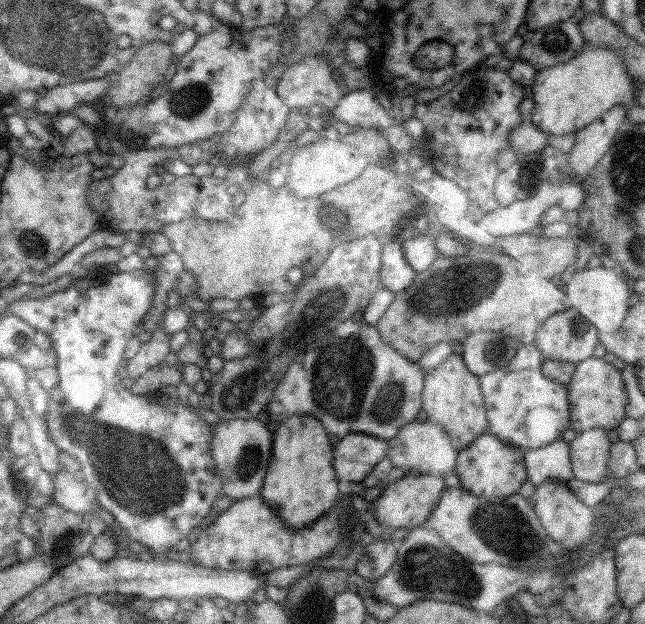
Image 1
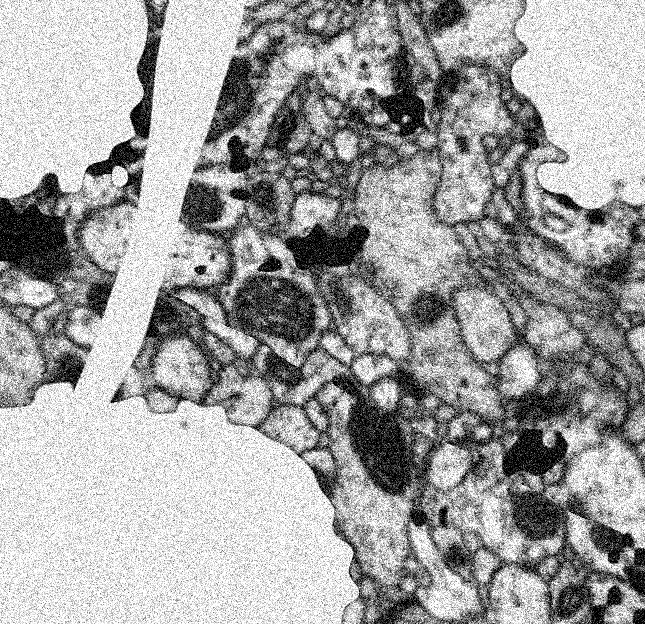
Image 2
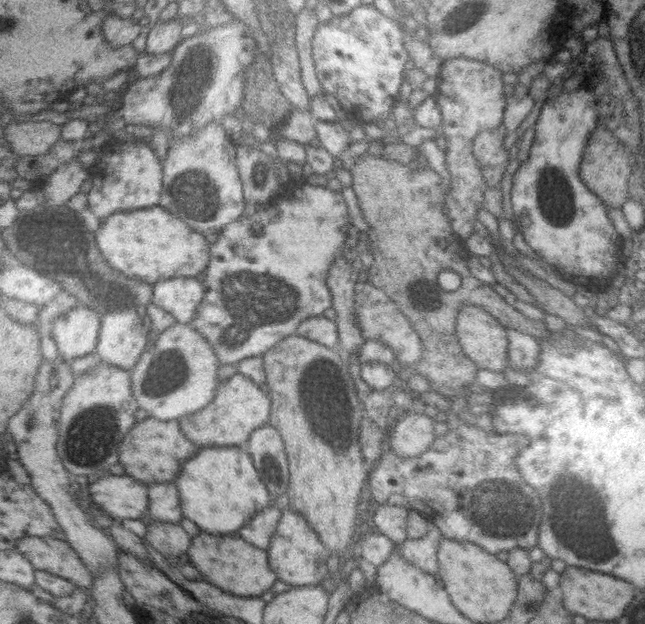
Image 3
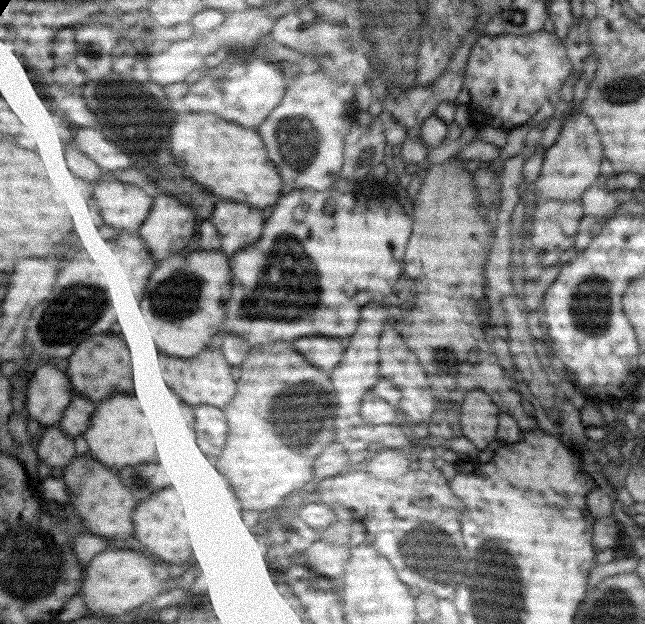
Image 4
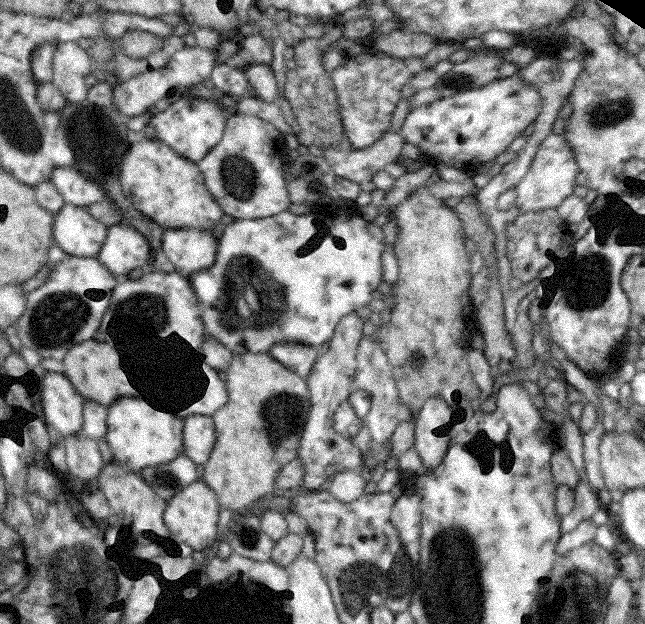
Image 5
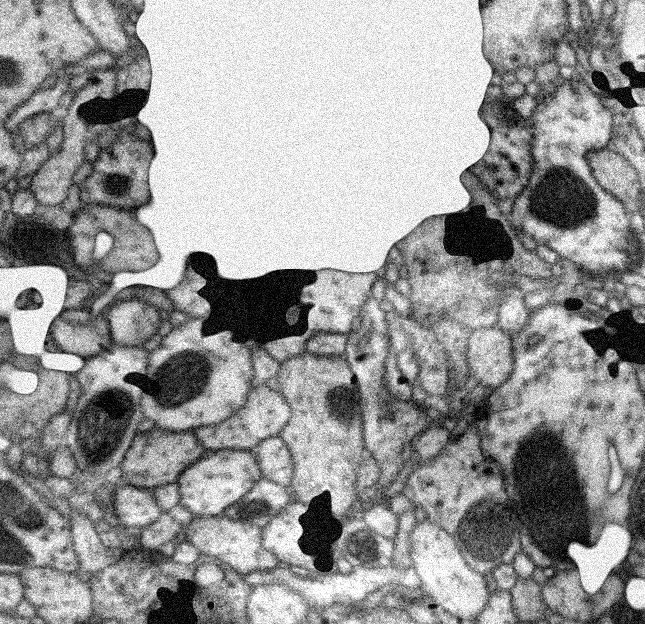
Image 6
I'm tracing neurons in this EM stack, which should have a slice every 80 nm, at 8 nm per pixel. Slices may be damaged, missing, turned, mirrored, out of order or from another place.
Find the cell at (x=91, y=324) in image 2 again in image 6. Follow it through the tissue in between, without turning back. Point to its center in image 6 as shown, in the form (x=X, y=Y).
(x=82, y=334)

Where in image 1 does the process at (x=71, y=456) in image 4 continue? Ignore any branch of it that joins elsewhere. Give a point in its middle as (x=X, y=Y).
(x=590, y=450)

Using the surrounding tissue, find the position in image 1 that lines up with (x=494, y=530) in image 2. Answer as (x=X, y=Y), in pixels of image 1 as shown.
(x=495, y=139)

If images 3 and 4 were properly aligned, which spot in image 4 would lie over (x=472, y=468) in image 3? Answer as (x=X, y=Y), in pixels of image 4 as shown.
(x=423, y=508)

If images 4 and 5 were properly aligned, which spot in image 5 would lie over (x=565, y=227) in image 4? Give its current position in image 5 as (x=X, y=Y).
(x=543, y=243)

